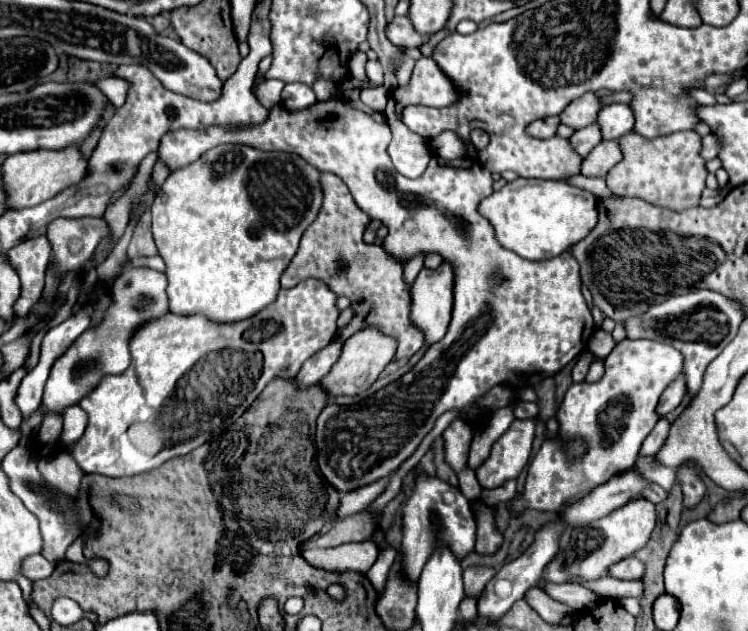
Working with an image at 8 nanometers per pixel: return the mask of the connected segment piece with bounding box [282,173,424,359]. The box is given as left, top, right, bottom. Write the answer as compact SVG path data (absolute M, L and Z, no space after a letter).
M322 173L324 187L324 203L316 217L316 221L302 235L298 253L294 255L288 269L282 273L282 287L294 287L298 281L316 277L330 285L336 295L344 295L352 301L352 309L356 311L354 321L340 329L336 337L350 337L360 327L380 325L386 335L396 337L398 353L396 357L412 357L424 345L424 333L408 325L408 309L410 309L410 285L404 281L404 263L396 261L390 253L384 251L382 245L364 243L362 233L370 221L370 217L354 203L348 187L340 177L332 173Z

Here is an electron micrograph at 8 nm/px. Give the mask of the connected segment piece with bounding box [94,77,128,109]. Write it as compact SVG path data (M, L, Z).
M106 77L100 81L94 81L94 85L100 89L100 93L104 93L104 97L110 97L112 107L120 107L126 101L126 91L128 91L128 81L122 81L118 77Z

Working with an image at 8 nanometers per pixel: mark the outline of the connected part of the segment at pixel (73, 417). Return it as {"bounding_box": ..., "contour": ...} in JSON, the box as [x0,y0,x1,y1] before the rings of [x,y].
{"bounding_box":[62,405,88,449],"contour":[[[74,405],[68,407],[68,411],[64,411],[64,429],[62,429],[62,449],[70,447],[72,443],[76,443],[86,429],[88,423],[88,415],[82,407]]]}

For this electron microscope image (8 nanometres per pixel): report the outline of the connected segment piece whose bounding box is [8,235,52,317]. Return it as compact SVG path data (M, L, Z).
M44 235L24 241L8 251L10 265L18 271L22 281L22 295L16 301L16 315L28 315L32 305L38 301L44 287L44 273L48 269L50 253L52 251Z

